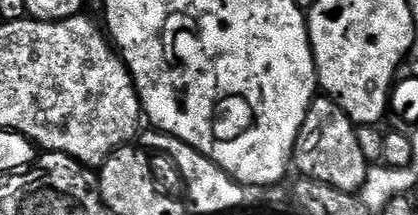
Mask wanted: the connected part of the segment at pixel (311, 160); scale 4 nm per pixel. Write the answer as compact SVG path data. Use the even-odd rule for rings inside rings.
M326 94L316 95L305 114L305 122L297 134L294 167L299 167L298 175L308 180L325 182L337 190L358 193L366 180L369 162L361 152L357 126Z

